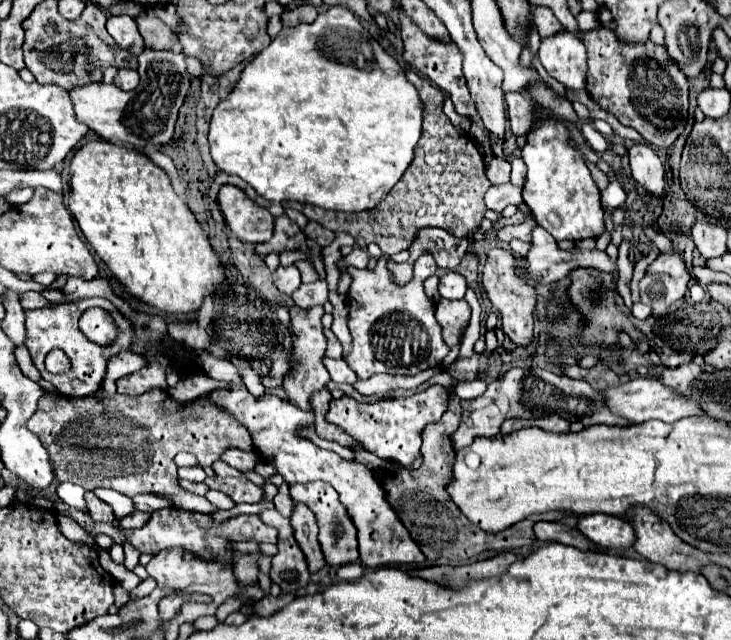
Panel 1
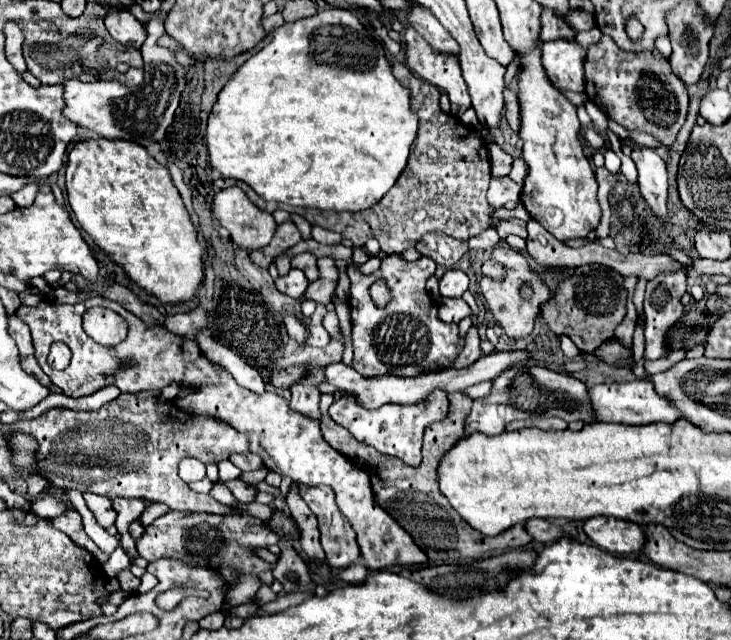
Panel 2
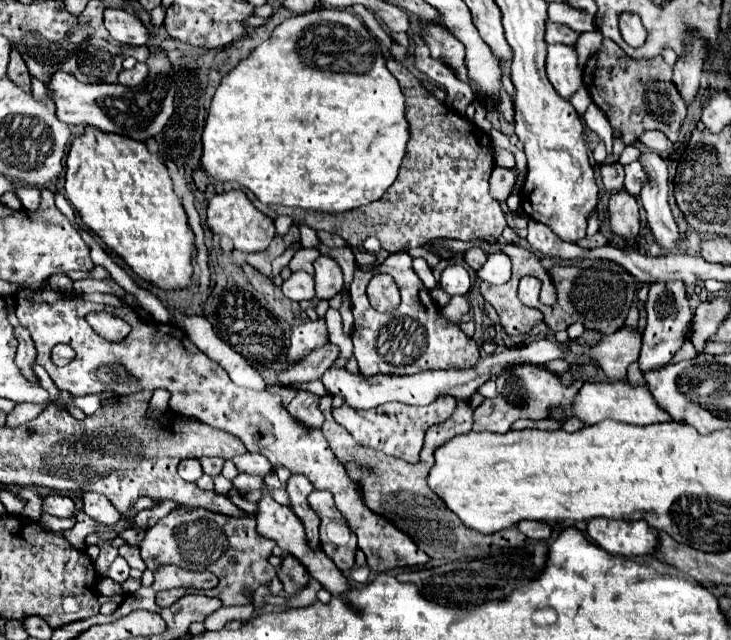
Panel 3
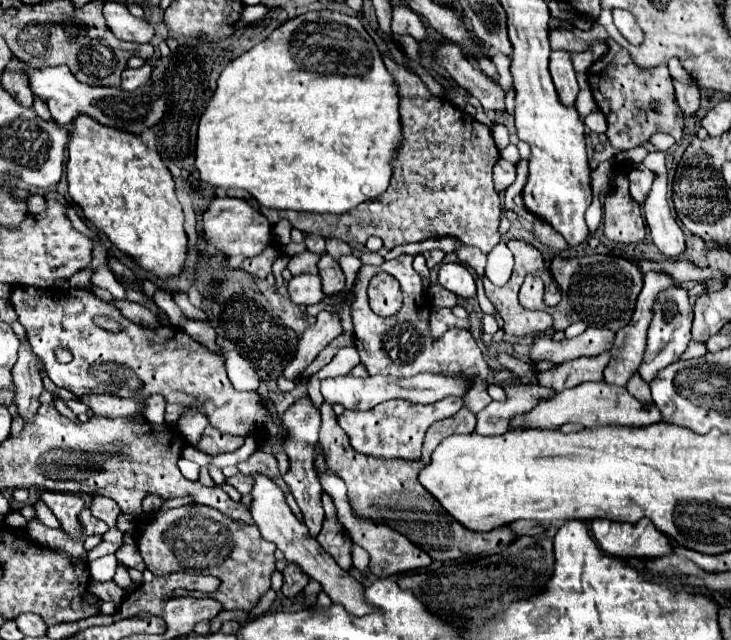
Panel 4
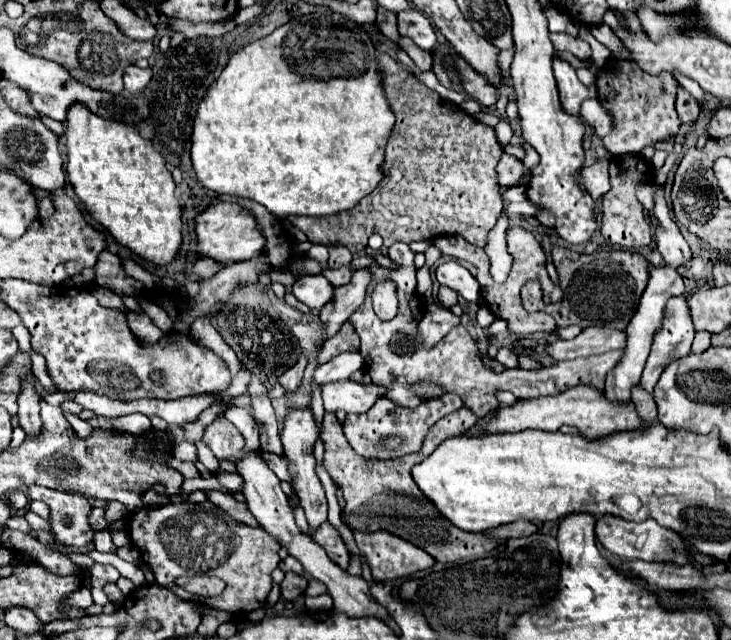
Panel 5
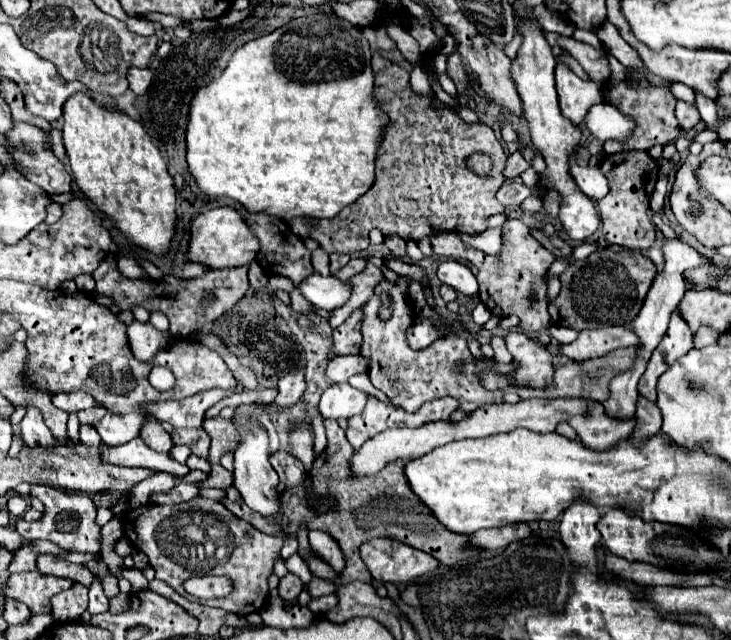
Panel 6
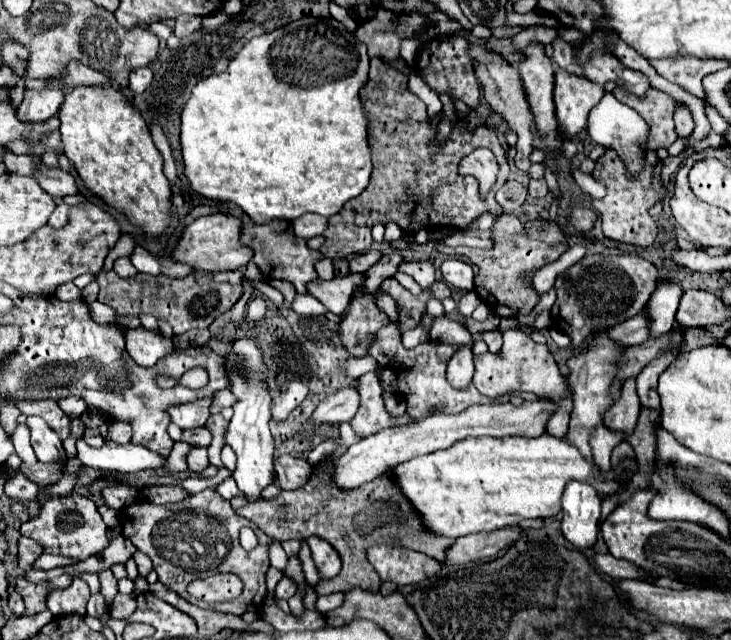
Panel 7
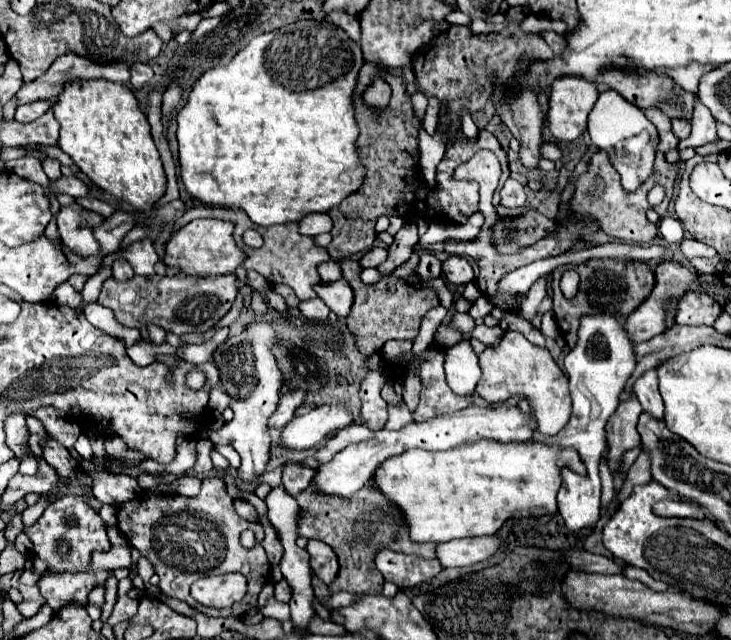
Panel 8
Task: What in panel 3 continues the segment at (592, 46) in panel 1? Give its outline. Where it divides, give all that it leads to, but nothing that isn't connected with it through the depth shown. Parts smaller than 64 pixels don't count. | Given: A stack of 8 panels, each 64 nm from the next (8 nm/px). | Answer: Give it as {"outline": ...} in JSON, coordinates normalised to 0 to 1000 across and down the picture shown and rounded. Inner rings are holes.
{"outline":[[[826,59],[821,78],[799,103],[799,131],[813,163],[829,178],[837,203],[848,206],[845,216],[856,228],[873,222],[873,216],[886,203],[903,203],[919,222],[927,222],[938,163],[930,156],[930,147],[919,131],[919,106],[908,97],[908,91],[865,94],[848,72]]]}

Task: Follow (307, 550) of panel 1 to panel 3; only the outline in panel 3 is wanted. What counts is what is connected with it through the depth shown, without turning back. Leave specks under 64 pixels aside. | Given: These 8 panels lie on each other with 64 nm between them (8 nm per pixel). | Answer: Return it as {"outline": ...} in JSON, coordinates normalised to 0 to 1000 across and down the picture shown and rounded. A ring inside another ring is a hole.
{"outline":[[[399,741],[394,747],[391,756],[394,775],[399,781],[399,797],[402,803],[413,813],[416,825],[419,825],[419,841],[424,844],[424,850],[432,856],[435,850],[435,825],[438,825],[438,809],[435,803],[427,797],[427,791],[421,788],[421,775],[430,766],[430,756],[424,756],[424,750],[416,741]]]}

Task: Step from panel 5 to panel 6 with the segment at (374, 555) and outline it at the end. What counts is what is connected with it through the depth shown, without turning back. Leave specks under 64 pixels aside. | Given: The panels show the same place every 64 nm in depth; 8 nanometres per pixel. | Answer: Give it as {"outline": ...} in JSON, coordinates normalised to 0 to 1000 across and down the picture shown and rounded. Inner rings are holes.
{"outline":[[[506,844],[492,856],[495,875],[517,909],[555,913],[602,884],[596,872],[542,844]]]}

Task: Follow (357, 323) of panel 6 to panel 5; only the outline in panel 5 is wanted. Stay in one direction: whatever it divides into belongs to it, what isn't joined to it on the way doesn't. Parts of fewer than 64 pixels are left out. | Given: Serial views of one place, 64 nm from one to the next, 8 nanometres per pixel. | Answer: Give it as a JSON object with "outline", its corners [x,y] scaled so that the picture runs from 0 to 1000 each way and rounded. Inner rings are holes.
{"outline":[[[476,503],[465,513],[465,519],[460,525],[454,525],[451,531],[443,534],[443,541],[435,553],[435,566],[443,569],[468,550],[490,550],[490,544],[492,544],[492,525],[487,522],[484,509]]]}

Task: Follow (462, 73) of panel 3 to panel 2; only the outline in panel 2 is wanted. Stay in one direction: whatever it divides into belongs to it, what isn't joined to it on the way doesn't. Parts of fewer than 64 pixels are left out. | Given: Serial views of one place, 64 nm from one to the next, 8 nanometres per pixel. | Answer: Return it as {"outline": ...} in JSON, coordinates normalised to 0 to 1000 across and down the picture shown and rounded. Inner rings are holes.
{"outline":[[[572,9],[558,16],[558,34],[564,38],[564,44],[596,78],[605,84],[629,84],[629,69],[624,69],[624,63],[618,63],[616,50],[610,44],[605,44],[605,38],[591,25],[591,19],[585,19],[585,13]]]}

